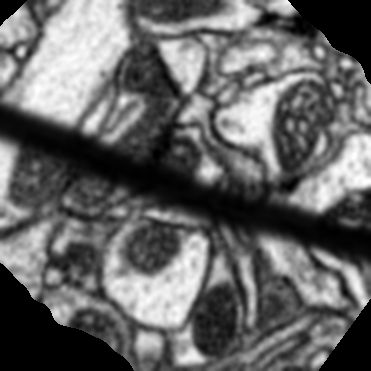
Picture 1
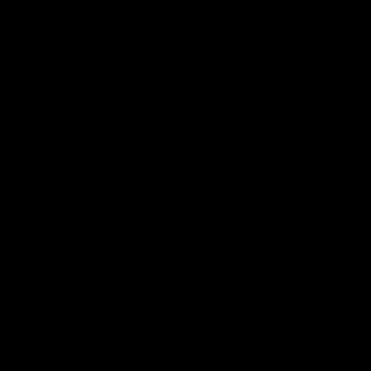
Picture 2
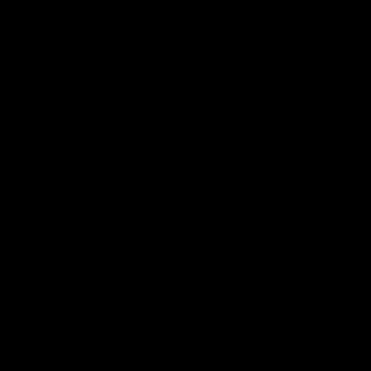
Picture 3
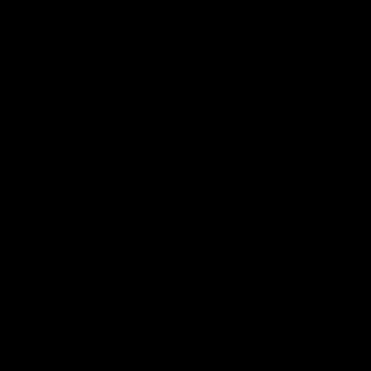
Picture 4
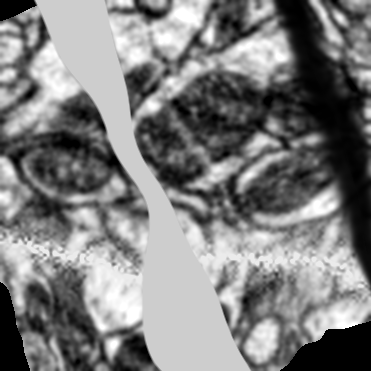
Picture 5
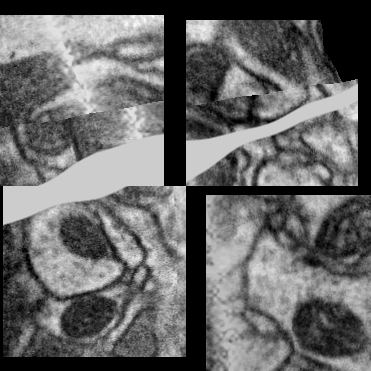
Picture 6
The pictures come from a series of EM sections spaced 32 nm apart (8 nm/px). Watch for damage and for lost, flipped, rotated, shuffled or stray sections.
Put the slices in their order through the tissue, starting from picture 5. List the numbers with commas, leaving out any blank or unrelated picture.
5, 6, 1

